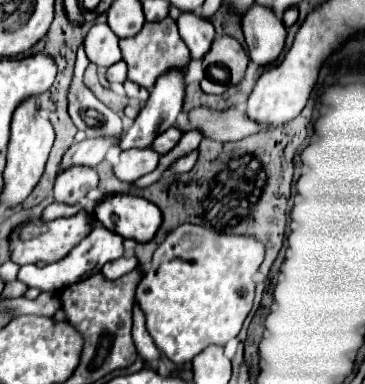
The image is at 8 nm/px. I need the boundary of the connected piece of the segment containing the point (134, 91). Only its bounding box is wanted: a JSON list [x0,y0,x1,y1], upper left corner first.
[124,80,148,100]

